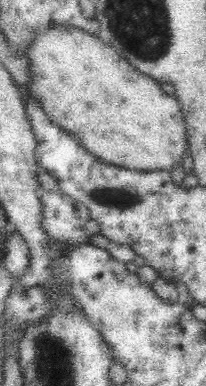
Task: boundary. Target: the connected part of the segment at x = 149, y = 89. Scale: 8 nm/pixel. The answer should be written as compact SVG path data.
M65 23L39 25L22 54L26 59L26 88L53 124L75 137L95 156L109 164L132 169L172 168L181 163L187 144L186 129L175 96L169 96L160 83L141 74L112 46L96 34Z

